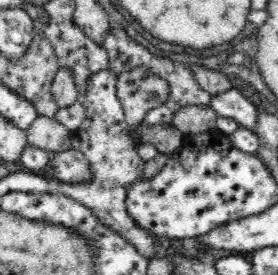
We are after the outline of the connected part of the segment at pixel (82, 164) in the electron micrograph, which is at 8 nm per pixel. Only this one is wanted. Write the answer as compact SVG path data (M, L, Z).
M73 149L65 151L55 151L49 155L49 163L45 169L44 176L57 178L61 182L77 183L83 179L89 179L89 160L83 153Z

